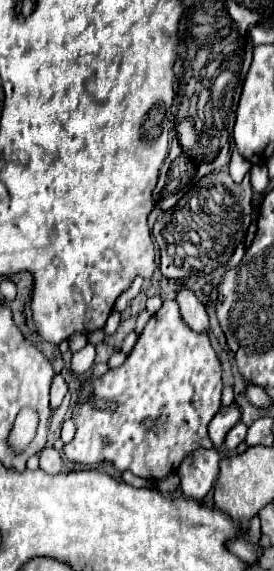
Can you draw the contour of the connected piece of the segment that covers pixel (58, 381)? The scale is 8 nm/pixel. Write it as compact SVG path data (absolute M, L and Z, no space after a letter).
M56 374L54 376L54 380L52 380L52 390L50 390L50 404L56 408L56 406L60 406L60 402L62 402L62 398L64 398L64 394L66 394L66 382L64 382L64 378L60 376L60 374Z

